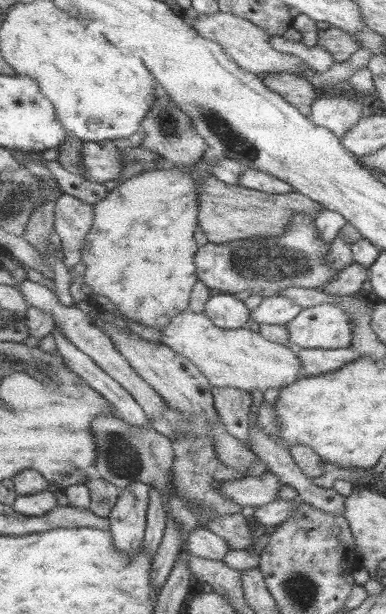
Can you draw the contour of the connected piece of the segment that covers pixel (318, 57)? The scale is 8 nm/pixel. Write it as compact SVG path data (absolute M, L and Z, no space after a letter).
M270 35L270 45L281 52L296 55L311 69L319 73L327 71L336 63L329 52L320 48L318 45L314 47L306 46L302 40L300 42L294 42L292 40L286 40L283 36Z

